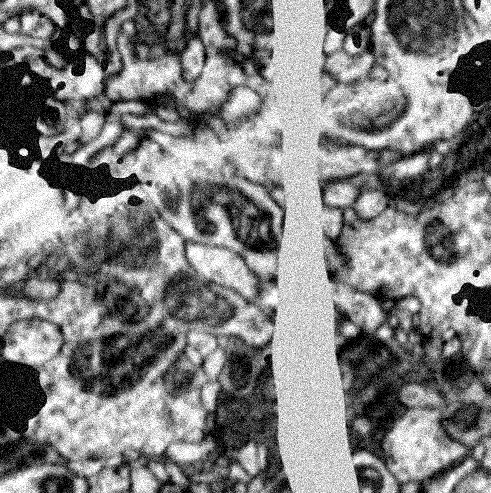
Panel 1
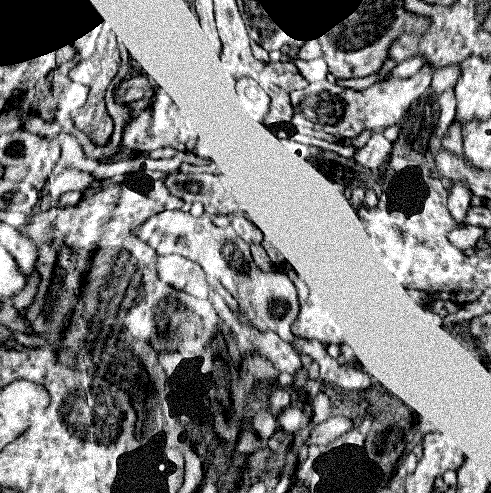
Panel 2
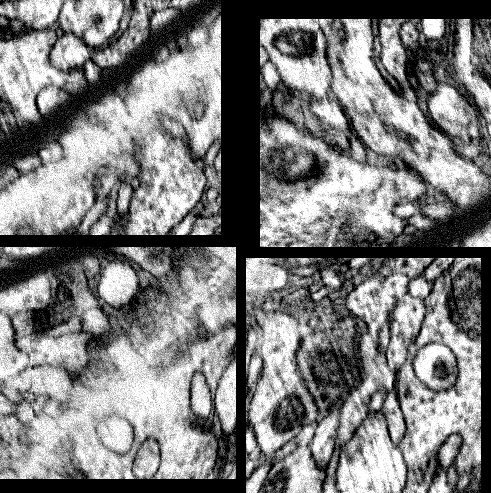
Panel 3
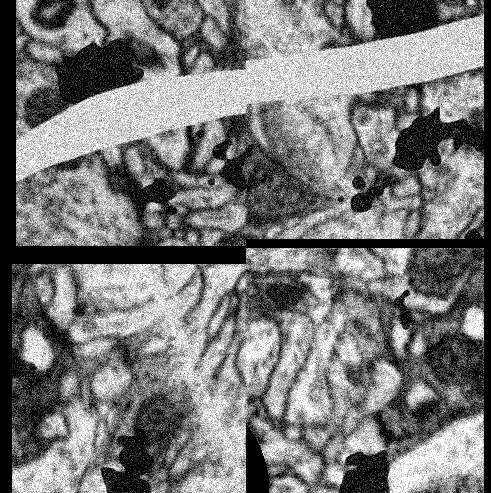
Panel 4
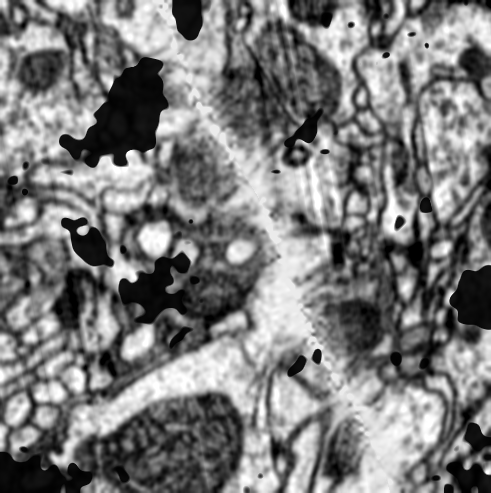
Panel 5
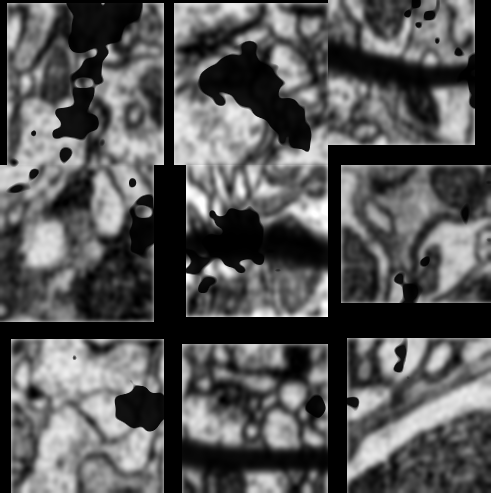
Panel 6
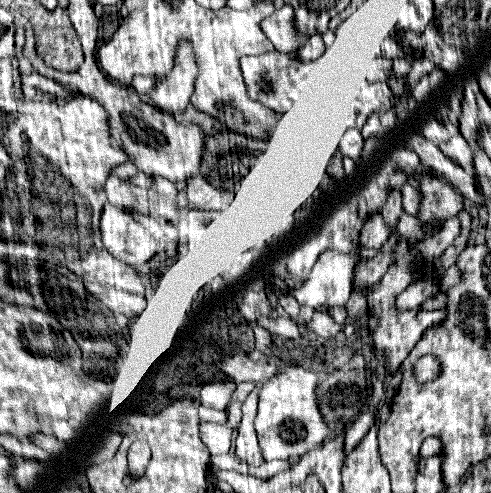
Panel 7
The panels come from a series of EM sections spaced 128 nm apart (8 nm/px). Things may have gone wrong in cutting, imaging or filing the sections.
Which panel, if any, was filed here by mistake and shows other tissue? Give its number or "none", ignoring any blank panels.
none

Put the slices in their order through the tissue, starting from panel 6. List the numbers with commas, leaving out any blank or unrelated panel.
6, 5, 4, 3, 7, 2, 1

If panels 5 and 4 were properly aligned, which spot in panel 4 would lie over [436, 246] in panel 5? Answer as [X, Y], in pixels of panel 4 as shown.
[215, 303]

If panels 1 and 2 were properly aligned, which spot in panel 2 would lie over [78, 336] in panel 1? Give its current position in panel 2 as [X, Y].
[67, 392]

